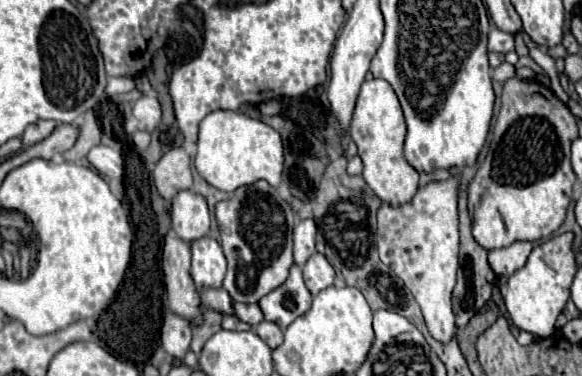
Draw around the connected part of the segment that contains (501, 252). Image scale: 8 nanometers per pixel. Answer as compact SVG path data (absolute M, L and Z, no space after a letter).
M515 242L507 248L491 250L489 266L497 276L511 276L515 270L523 268L531 250L533 250L533 244L529 244L529 242Z

